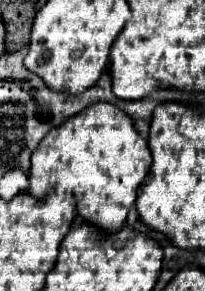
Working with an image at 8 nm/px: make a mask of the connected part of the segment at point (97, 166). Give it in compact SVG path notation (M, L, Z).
M94 103L86 107L82 113L66 119L62 125L54 127L32 153L30 165L30 187L28 191L36 195L36 199L44 199L50 191L72 191L76 197L78 213L84 221L104 229L104 231L118 231L128 215L130 205L136 201L136 191L142 179L146 177L152 163L152 153L148 143L138 135L134 123L126 113L118 111L110 103Z

